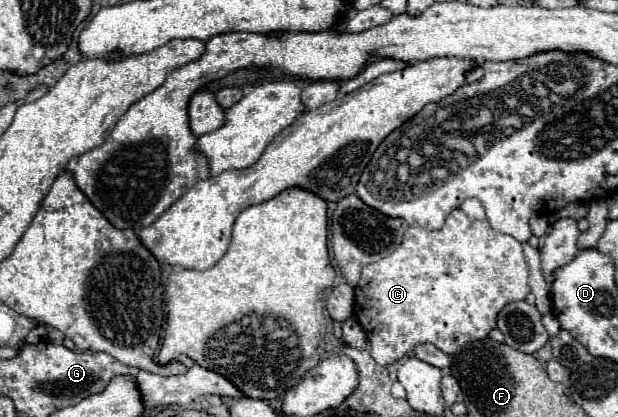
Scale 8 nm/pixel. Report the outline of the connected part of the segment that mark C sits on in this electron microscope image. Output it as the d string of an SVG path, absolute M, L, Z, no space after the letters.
M453 210L441 230L407 228L401 246L393 254L363 268L355 288L355 316L367 334L371 356L381 366L401 360L417 344L427 342L453 356L465 344L487 338L497 326L497 314L505 304L525 300L529 294L527 276L529 268L523 258L521 242L495 232L487 220L471 220L461 210Z

